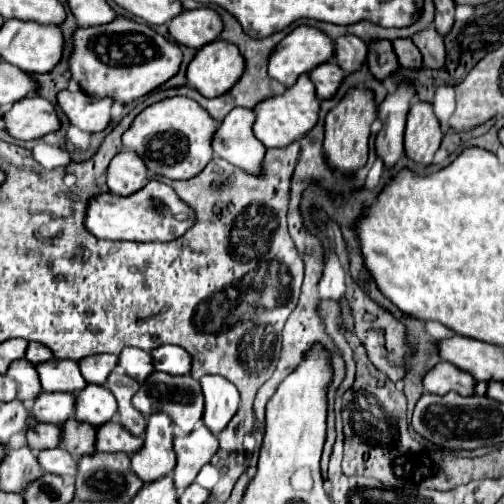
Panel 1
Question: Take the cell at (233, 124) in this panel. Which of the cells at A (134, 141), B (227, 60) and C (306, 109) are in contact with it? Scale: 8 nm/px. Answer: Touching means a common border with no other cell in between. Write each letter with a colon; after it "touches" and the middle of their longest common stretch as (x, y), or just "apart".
A: touches (213, 141)
B: apart
C: touches (253, 132)

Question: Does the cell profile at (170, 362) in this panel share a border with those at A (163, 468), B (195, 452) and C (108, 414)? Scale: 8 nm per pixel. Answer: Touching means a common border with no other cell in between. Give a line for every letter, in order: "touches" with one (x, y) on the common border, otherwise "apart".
A: apart
B: apart
C: apart

